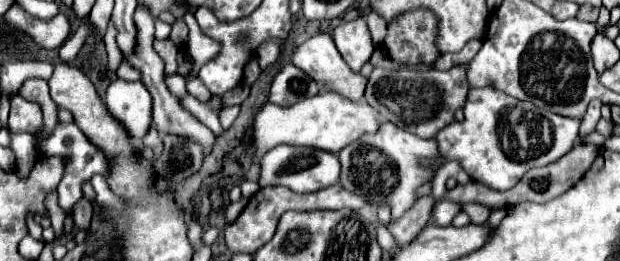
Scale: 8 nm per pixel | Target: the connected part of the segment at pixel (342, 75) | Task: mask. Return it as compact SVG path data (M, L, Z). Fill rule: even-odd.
M318 33L310 39L306 39L302 45L298 45L292 53L292 63L306 71L314 81L322 83L324 87L328 87L330 91L336 91L340 95L344 95L346 99L352 99L352 101L358 101L362 99L364 95L364 89L366 89L366 77L362 77L360 73L354 73L350 71L350 67L344 63L344 59L340 57L334 41L332 41L332 35L330 33Z

